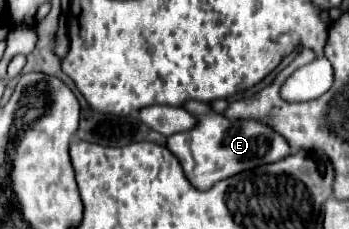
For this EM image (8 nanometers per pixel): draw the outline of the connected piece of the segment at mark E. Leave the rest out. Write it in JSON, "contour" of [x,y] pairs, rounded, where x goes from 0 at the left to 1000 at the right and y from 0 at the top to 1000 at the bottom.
{"contour":[[[536,441],[524,450],[524,467],[553,502],[570,502],[582,537],[570,537],[559,572],[530,572],[524,590],[490,590],[479,607],[479,651],[513,694],[530,773],[570,834],[599,834],[616,799],[656,782],[691,747],[805,703],[834,659],[828,624],[754,537],[719,537],[719,528],[662,537],[656,520],[639,520],[639,502],[616,493],[593,450],[576,441]]]}

